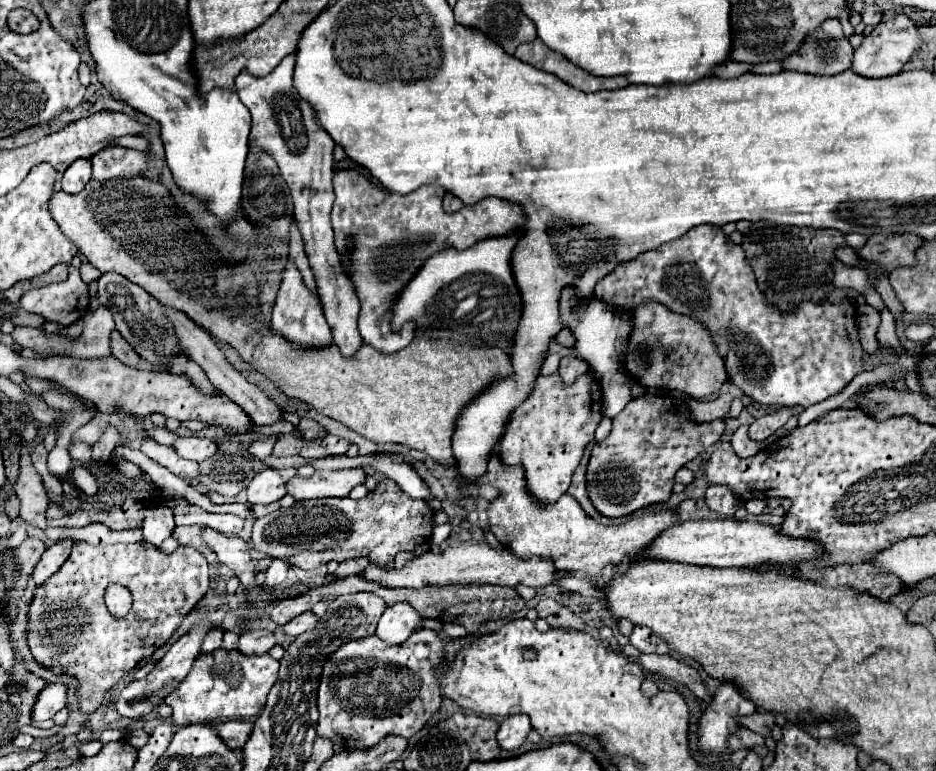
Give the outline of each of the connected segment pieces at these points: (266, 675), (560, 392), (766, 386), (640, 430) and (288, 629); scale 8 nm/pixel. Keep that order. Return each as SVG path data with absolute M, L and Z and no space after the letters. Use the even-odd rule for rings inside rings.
M232 651L230 655L226 653L226 663L230 663L230 671L224 663L216 663L214 659L214 667L220 667L218 671L208 671L208 669L196 669L190 671L190 675L186 675L186 679L182 681L182 685L178 689L174 689L174 693L170 693L170 697L166 697L166 703L174 709L172 713L172 721L176 725L192 725L192 723L210 723L212 719L222 719L222 717L236 717L236 719L244 719L244 717L254 717L260 713L262 705L266 703L266 693L272 689L276 677L278 677L278 661L272 659L268 653L266 655L258 655L258 657L248 657L242 655L238 651Z
M592 371L580 375L572 385L566 385L558 373L540 375L532 395L512 413L504 437L498 445L498 455L504 465L522 465L526 475L526 491L542 505L554 505L570 487L572 473L576 471L584 449L594 441L594 429L602 419L602 395L600 383Z
M698 225L690 229L686 235L668 241L666 245L642 253L634 261L620 265L604 277L596 285L596 293L600 301L614 305L618 311L634 313L634 309L644 301L658 301L666 309L686 315L698 323L702 323L718 349L718 355L726 361L728 379L742 389L752 401L764 405L802 405L810 407L820 403L836 393L840 393L854 375L862 373L862 355L856 327L856 307L852 301L844 299L838 305L812 303L812 292L818 286L808 289L796 313L782 313L772 303L762 297L762 291L756 283L754 271L746 261L746 253L740 245L732 243L728 235L722 233L716 225Z
M650 393L636 397L612 419L610 435L596 441L592 449L586 469L586 491L594 509L604 517L626 517L638 509L668 501L676 471L696 459L706 447L718 443L724 427L724 419L698 423L682 397Z
M306 611L306 613L298 615L296 619L292 619L290 623L286 623L284 625L284 633L296 637L296 635L302 635L302 633L314 629L314 625L318 625L318 617L312 611Z

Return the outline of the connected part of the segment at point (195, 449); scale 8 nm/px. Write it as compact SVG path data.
M178 437L172 447L180 457L198 461L198 463L212 457L218 451L212 439L204 439L204 437Z

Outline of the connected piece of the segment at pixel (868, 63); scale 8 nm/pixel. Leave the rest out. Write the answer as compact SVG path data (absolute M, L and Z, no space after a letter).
M896 15L888 21L882 21L876 25L876 29L864 37L864 43L854 51L854 59L852 59L852 71L862 75L862 77L890 77L902 71L904 63L912 57L912 53L918 49L920 45L920 33L918 27L914 27L914 23L908 17Z

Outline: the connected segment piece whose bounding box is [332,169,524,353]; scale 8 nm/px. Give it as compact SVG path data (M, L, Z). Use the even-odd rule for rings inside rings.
M354 169L334 173L334 195L332 223L336 249L360 299L358 329L362 339L382 353L400 351L414 339L414 321L404 323L398 331L394 331L390 325L394 319L394 303L398 293L402 293L428 257L450 247L462 251L476 241L504 237L508 231L514 231L524 223L524 213L518 205L498 197L486 197L486 229L446 229L448 215L442 209L445 195L442 187L424 185L410 195L398 195L382 187L374 187Z

